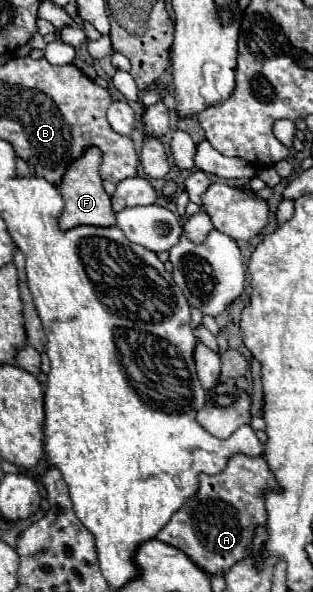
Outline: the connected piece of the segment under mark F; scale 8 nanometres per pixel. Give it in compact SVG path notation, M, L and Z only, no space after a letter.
M89 146L67 168L61 182L57 184L57 188L59 188L59 192L61 192L63 200L65 200L65 210L59 216L61 230L69 230L69 228L79 226L79 224L91 224L91 226L113 226L115 224L115 212L111 210L109 194L101 186L99 164L101 164L101 152L97 150L97 146Z

